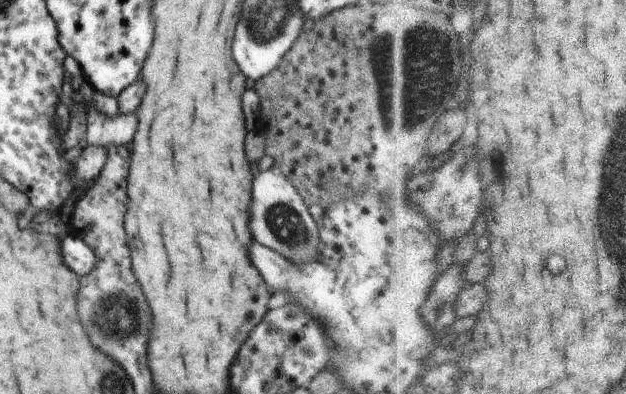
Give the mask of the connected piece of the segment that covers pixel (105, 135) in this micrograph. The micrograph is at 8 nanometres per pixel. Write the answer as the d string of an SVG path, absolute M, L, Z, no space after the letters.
M86 78L78 89L78 93L86 101L88 131L85 134L85 144L88 146L108 147L108 145L130 145L136 133L138 119L136 115L119 114L110 117L96 108L93 93L96 91L90 86Z

